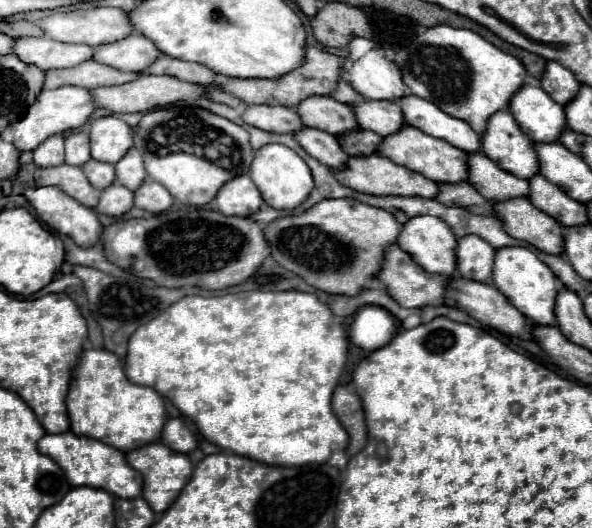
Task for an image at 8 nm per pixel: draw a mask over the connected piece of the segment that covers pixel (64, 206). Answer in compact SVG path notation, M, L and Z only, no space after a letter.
M47 186L47 188L37 188L37 190L27 190L25 198L33 204L37 216L47 222L49 228L57 230L59 234L71 236L75 240L77 246L81 248L89 248L89 244L99 244L101 242L101 232L103 232L103 224L97 218L97 212L93 208L87 208L83 204L77 204L77 200L73 200L71 196L67 196L65 192L61 192L59 188Z

